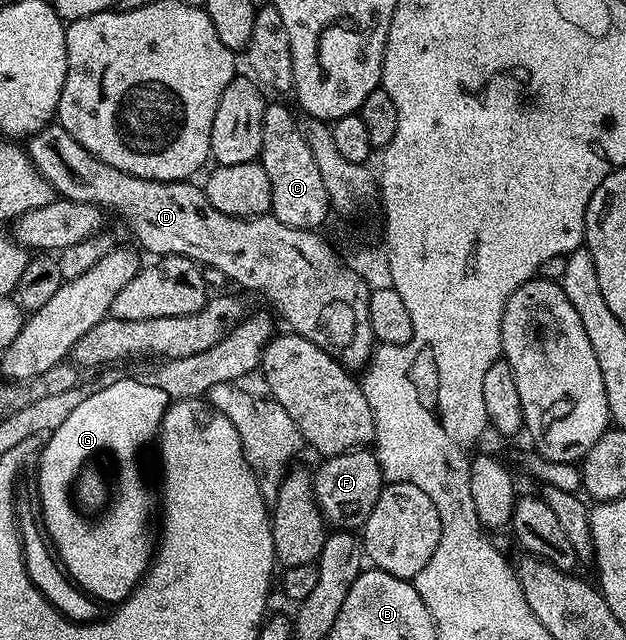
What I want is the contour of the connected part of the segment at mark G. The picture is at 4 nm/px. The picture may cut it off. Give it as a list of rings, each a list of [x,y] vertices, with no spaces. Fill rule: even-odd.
[[[120,376],[113,383],[109,383],[103,389],[95,389],[88,392],[85,403],[77,403],[73,407],[73,415],[61,423],[54,433],[46,438],[47,446],[42,446],[38,454],[39,461],[39,501],[31,505],[35,512],[35,517],[22,518],[21,540],[23,542],[23,560],[27,562],[27,574],[31,576],[34,583],[45,595],[45,599],[52,607],[58,609],[65,617],[70,617],[72,621],[86,623],[96,620],[100,616],[98,605],[111,605],[118,607],[131,596],[139,587],[143,575],[147,571],[153,556],[153,533],[151,537],[151,493],[147,490],[147,485],[143,482],[143,477],[139,474],[139,452],[143,449],[143,444],[147,440],[154,438],[159,431],[159,425],[163,421],[163,416],[167,410],[169,399],[161,387],[148,385],[146,380],[130,381],[127,377]]]

